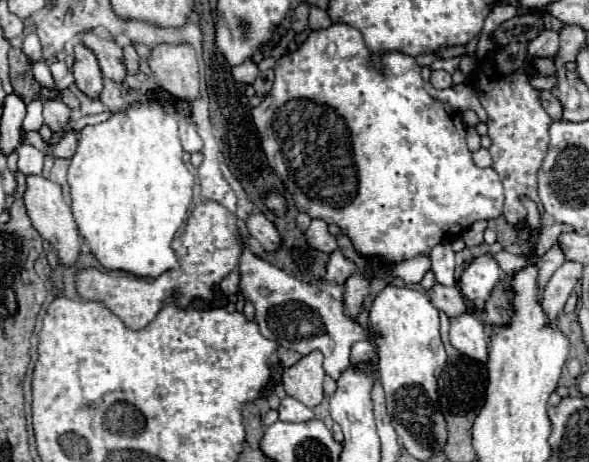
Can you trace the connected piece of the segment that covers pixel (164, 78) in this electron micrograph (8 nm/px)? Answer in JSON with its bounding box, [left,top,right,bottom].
[147,44,199,98]

